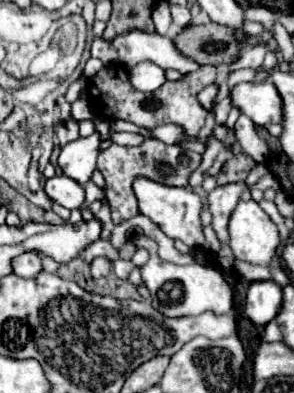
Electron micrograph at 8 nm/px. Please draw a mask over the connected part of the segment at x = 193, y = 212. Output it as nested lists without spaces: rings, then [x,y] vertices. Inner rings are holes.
[[[138,177],[134,181],[134,193],[140,205],[140,213],[146,215],[152,223],[156,223],[170,239],[180,239],[184,241],[190,249],[198,249],[204,245],[204,231],[200,223],[200,213],[202,213],[202,199],[186,187],[166,187],[156,181]]]

